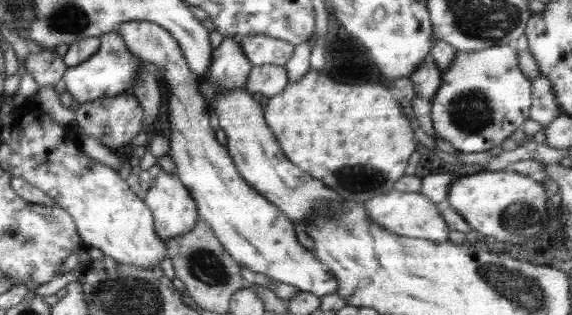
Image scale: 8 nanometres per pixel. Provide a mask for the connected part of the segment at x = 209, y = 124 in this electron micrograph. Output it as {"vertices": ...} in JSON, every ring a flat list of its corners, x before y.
{"vertices":[[145,21,121,23,116,32,121,35,127,49,133,55,137,55,138,59,141,59,145,64,157,67,161,73,160,81,167,84,167,91,169,92,167,107,169,109,169,125,171,125,170,135,168,135,168,157,175,164,176,175,181,183,190,191,193,200,197,203,199,218,207,222,227,253,240,266,268,275,270,278,277,279,278,282,299,287,299,289,313,293,317,297,322,298,324,295,335,293,337,291,337,278,333,277,333,273,326,269,326,265,317,259,314,251,307,250,299,244,292,221,241,177,226,146,219,144,215,139,214,115,211,108,205,104,205,98,199,92,199,77,187,65,187,60,183,56,178,41,169,31,157,26,157,23]]}

